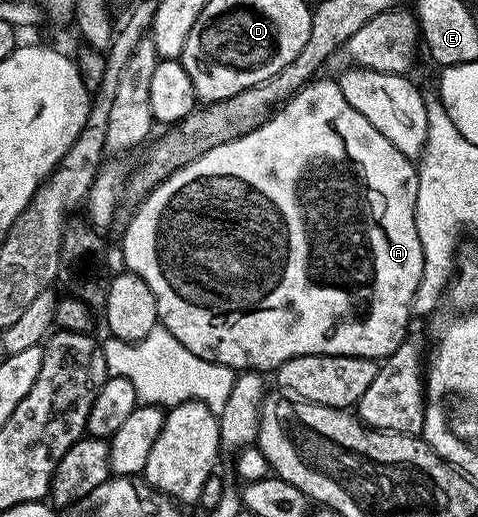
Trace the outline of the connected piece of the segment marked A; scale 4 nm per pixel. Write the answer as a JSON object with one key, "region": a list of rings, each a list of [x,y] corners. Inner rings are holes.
{"region":[[[315,77],[296,91],[274,113],[268,114],[258,126],[235,139],[225,141],[193,161],[179,167],[163,183],[157,184],[147,198],[138,204],[135,216],[123,231],[123,264],[149,289],[157,301],[159,322],[189,353],[197,353],[205,361],[231,367],[235,372],[274,372],[276,367],[293,361],[293,357],[306,355],[348,355],[382,361],[392,355],[408,338],[407,326],[413,320],[413,295],[421,285],[421,271],[425,269],[425,257],[421,249],[421,237],[417,237],[415,206],[419,172],[416,164],[381,137],[341,93],[334,78]]]}

